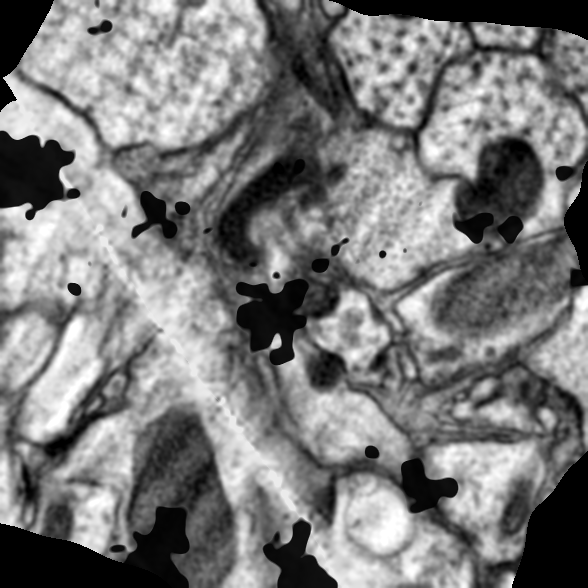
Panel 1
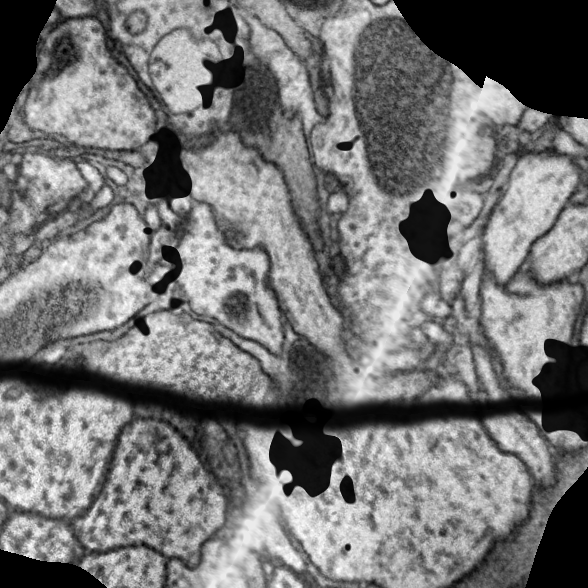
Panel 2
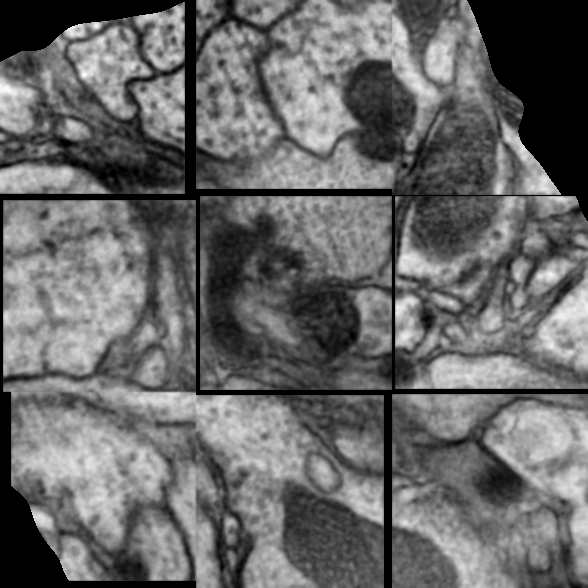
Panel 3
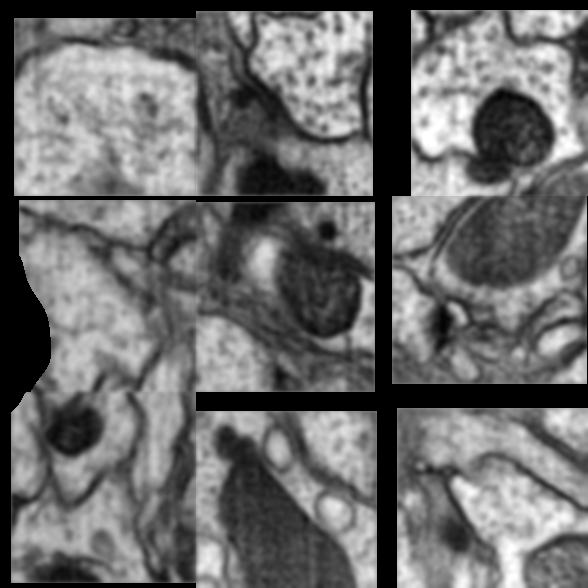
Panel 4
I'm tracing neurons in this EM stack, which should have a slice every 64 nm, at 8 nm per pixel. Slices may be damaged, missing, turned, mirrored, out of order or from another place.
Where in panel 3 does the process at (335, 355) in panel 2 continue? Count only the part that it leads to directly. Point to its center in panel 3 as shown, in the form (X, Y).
(450, 399)

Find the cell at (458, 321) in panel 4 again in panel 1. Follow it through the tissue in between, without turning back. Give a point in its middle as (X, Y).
(407, 364)

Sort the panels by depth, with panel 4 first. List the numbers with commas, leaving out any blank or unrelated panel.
4, 3, 1, 2

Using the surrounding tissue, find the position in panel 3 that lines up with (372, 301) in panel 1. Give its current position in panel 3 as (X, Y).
(381, 286)

